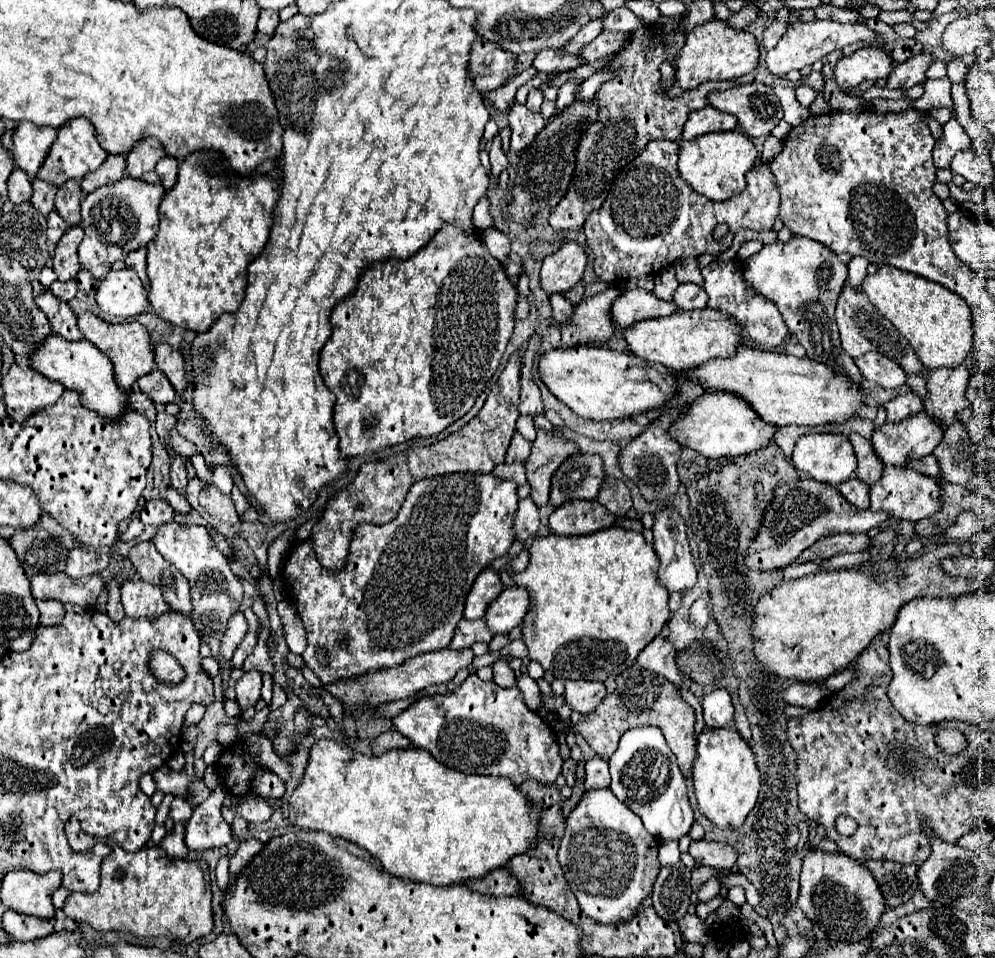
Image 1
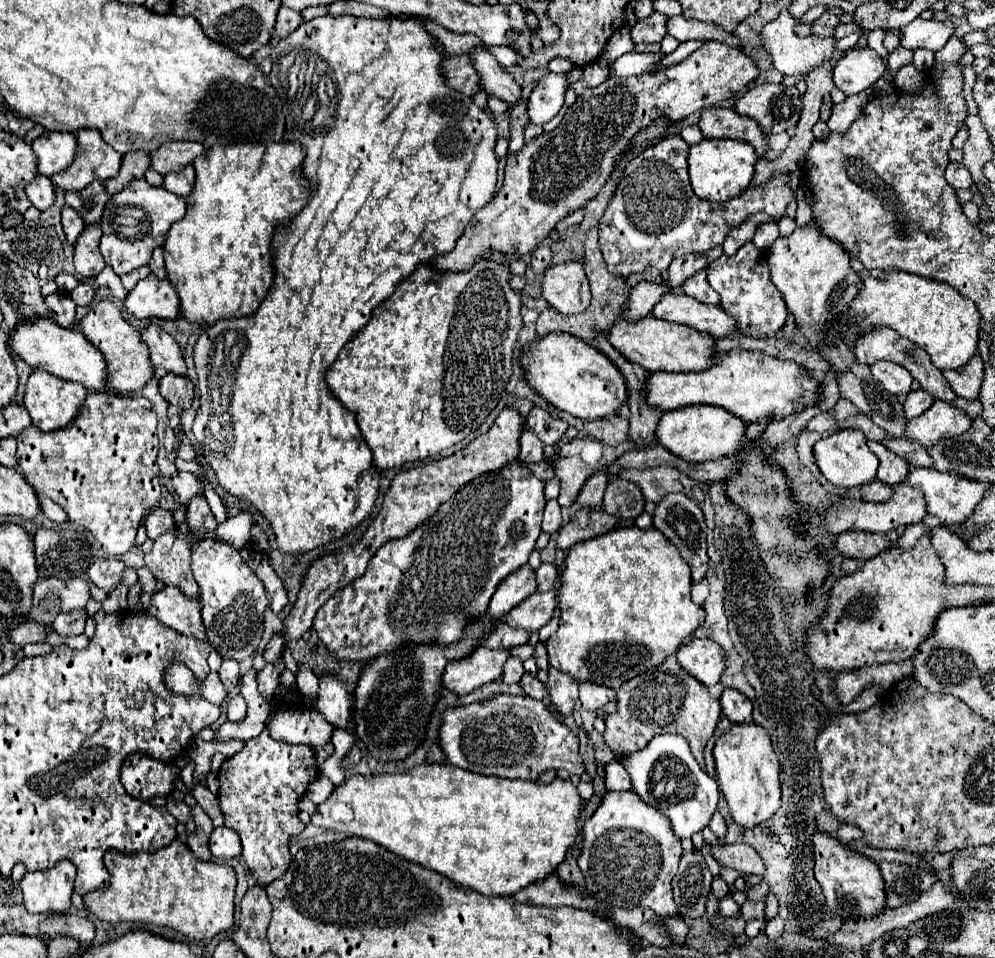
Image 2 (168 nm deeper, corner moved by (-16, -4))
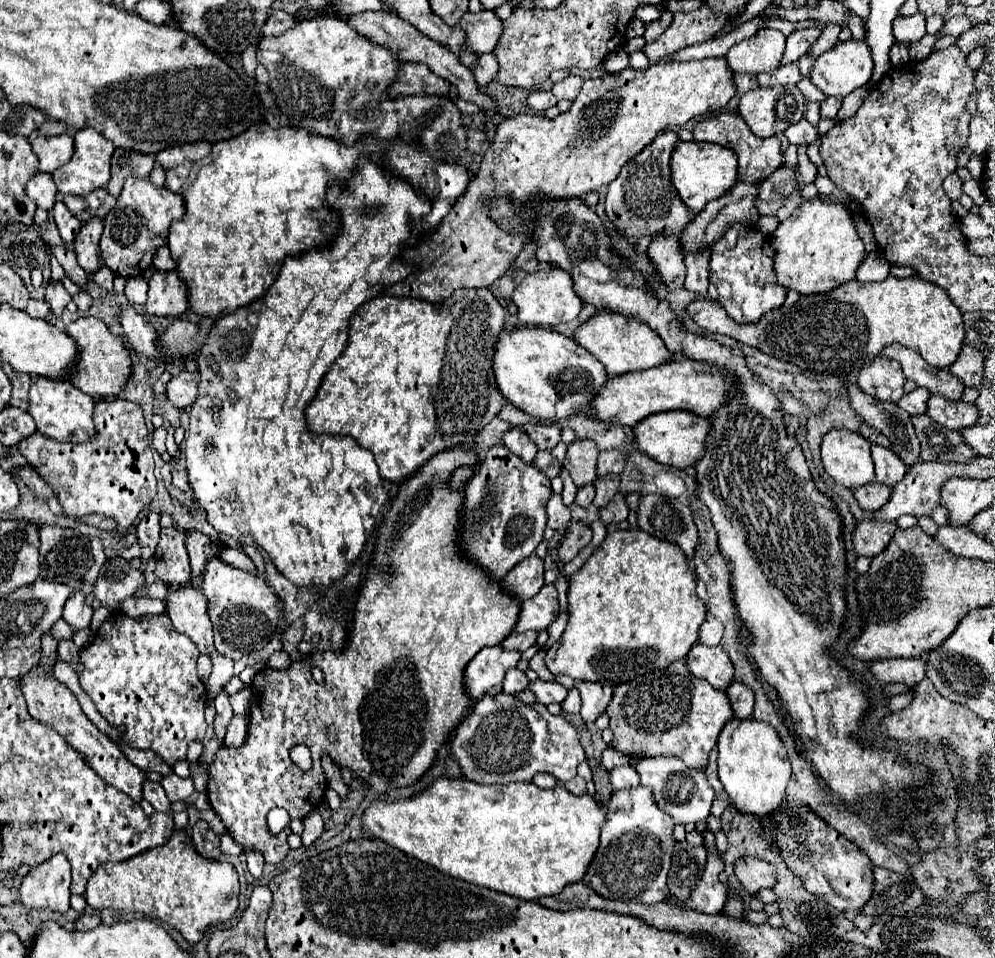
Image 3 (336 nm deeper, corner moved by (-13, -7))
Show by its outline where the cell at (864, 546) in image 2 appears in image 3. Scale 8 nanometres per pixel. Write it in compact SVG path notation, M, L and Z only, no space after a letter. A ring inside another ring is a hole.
M861 521L855 525L851 541L857 557L875 557L879 555L889 541L893 539L893 533L897 529L895 521Z

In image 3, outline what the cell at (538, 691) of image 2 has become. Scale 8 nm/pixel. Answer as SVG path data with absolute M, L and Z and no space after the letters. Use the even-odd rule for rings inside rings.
M531 681L529 683L529 689L535 693L537 701L541 701L543 705L549 705L549 703L563 703L565 697L567 697L567 689L561 685L561 683L555 683L555 681Z

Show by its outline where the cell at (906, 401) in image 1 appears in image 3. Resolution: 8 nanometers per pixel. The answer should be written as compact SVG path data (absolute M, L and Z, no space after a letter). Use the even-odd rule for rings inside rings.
M917 387L915 391L903 395L897 405L899 405L901 409L905 409L909 415L921 415L921 413L927 411L927 401L929 401L929 397L931 397L931 395L929 395L927 389Z

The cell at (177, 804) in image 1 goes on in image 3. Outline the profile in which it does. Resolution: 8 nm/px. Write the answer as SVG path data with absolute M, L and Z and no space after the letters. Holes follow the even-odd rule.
M145 781L145 785L143 785L143 795L145 795L145 799L155 807L155 811L161 811L161 813L169 813L169 811L171 811L171 801L167 799L167 793L165 793L165 789L161 787L161 783Z

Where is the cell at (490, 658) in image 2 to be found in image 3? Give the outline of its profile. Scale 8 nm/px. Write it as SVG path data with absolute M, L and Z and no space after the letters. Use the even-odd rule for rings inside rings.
M499 645L481 649L465 669L465 693L471 703L479 701L491 687L501 685L505 671L517 667L519 651L505 651Z

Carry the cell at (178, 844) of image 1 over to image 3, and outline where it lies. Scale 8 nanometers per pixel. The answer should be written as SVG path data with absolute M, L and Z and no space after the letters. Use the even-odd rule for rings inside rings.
M197 821L193 825L191 837L193 837L195 851L199 855L203 855L207 859L219 859L221 857L221 851L219 851L219 835L213 833L205 821Z

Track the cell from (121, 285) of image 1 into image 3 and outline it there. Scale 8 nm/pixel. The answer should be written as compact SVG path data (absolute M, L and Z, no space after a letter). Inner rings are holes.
M175 271L153 273L149 279L149 297L145 311L157 317L179 317L187 311L187 287L177 279Z

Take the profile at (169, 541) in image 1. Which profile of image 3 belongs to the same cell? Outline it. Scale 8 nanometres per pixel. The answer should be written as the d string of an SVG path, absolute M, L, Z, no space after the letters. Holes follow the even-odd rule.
M219 557L207 561L203 569L203 595L209 603L209 619L213 623L215 649L229 659L241 659L251 651L263 649L275 629L281 625L281 609L277 607L277 595L259 575L251 575L237 569Z

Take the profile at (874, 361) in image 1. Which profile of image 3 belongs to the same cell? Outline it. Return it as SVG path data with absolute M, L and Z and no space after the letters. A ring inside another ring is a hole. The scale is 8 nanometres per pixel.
M879 357L861 369L857 383L865 393L881 401L899 401L903 397L905 375L897 361Z

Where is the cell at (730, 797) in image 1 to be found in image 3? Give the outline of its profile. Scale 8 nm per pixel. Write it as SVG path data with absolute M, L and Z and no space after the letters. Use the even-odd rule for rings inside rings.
M731 719L719 733L717 751L719 781L737 813L747 817L767 817L779 809L791 777L791 763L777 731L771 725L755 719Z

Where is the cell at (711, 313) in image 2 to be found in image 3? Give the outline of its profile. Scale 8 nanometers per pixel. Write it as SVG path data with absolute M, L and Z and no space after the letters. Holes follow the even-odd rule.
M887 277L877 283L851 281L825 295L799 297L791 307L769 311L759 323L737 325L719 303L695 299L685 307L687 315L705 331L727 335L743 345L785 359L815 373L847 375L861 371L885 345L901 343L915 349L929 365L949 369L965 345L963 317L947 291L921 277Z

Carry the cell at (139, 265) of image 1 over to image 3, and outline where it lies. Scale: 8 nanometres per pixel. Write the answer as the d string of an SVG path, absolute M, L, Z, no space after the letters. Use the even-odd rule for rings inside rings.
M167 245L157 249L157 255L153 257L153 267L157 271L173 271L175 269L175 261L171 259L171 253L169 253Z

